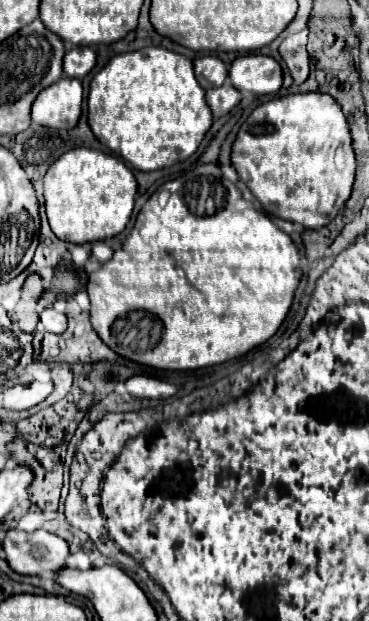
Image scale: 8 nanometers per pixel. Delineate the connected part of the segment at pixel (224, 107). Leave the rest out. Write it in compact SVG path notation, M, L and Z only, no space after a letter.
M226 80L220 88L210 88L206 90L206 100L212 108L214 118L222 118L226 116L234 106L240 104L242 94L230 84L230 80Z

